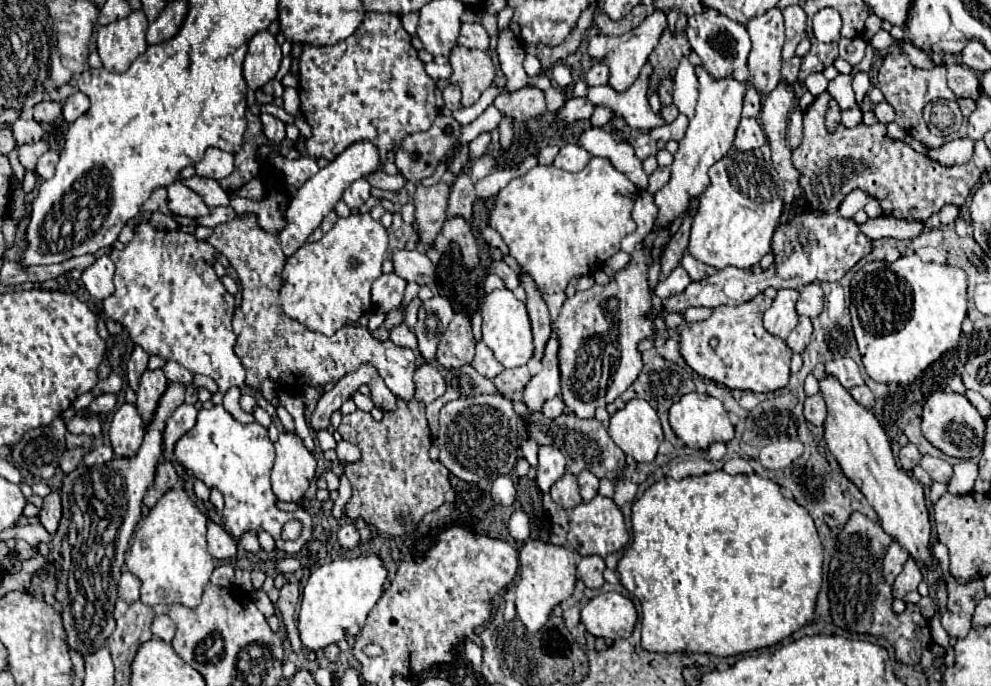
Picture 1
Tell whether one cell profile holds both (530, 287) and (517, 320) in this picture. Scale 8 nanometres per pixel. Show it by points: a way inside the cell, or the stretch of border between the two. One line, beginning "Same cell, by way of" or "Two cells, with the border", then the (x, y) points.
Two cells, with the border (524, 302), (526, 304), (526, 309), (529, 315), (529, 320), (532, 328), (532, 335), (534, 340), (534, 356)

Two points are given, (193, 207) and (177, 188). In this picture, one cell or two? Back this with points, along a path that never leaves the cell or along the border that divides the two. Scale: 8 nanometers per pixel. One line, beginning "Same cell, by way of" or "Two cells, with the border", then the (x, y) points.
Same cell, by way of (184, 205)

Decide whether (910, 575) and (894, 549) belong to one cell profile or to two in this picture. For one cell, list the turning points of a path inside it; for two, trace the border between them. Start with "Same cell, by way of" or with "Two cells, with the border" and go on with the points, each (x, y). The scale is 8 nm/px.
Two cells, with the border (892, 585), (901, 573), (903, 564), (910, 557)

